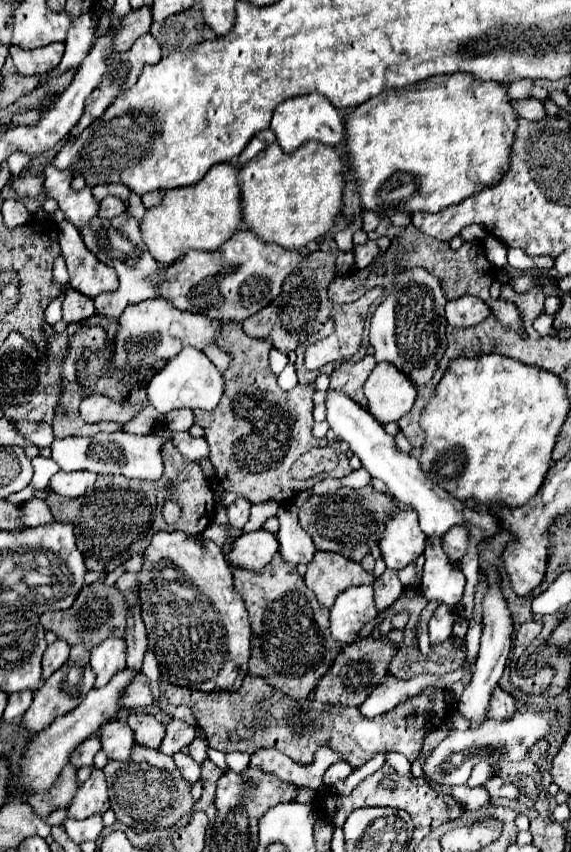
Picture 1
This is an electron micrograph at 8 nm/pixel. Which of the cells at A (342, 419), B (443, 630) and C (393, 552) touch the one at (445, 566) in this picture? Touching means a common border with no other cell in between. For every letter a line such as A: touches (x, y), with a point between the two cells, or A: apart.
A: touches (465, 583)
B: touches (448, 604)
C: touches (425, 546)

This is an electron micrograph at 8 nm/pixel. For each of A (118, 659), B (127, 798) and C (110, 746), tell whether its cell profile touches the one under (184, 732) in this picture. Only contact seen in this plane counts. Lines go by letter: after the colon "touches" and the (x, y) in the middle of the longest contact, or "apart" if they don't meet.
A: apart
B: touches (164, 753)
C: apart

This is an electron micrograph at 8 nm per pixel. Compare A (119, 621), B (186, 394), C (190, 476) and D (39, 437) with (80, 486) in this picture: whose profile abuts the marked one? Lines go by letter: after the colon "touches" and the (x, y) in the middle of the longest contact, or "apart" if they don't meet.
A: apart
B: apart
C: touches (78, 496)
D: apart

